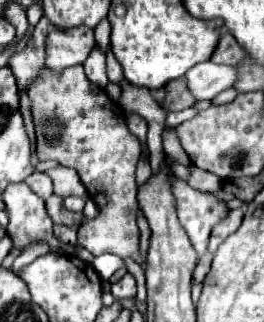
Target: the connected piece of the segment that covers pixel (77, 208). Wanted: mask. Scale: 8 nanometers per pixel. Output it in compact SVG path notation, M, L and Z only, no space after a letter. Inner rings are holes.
M68 196L68 198L64 198L64 206L72 212L82 212L86 200L88 200L88 196Z

